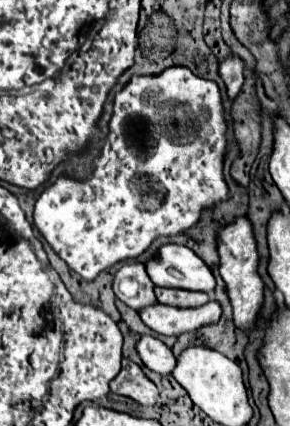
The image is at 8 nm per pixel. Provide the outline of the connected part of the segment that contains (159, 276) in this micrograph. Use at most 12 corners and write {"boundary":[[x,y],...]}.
{"boundary":[[184,245],[146,263],[154,285],[214,293],[210,267]]}

